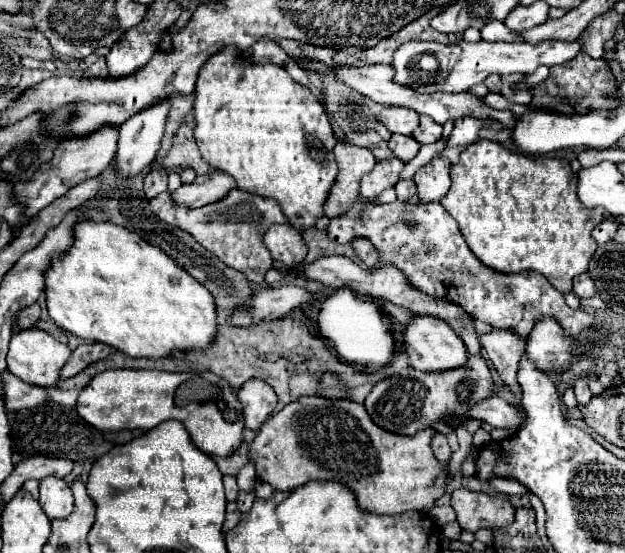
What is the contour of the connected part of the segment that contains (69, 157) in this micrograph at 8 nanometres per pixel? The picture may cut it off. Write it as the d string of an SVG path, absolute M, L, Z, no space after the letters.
M107 125L107 127L101 127L89 135L83 135L83 137L67 137L55 151L55 157L41 165L39 173L45 173L47 171L47 179L45 179L45 185L39 189L39 195L37 199L29 199L29 197L17 197L19 201L23 201L27 205L27 215L29 217L35 217L41 209L45 209L47 205L51 205L55 199L63 197L71 187L83 183L85 179L91 179L91 177L97 177L99 173L103 173L113 157L115 157L115 151L117 151L117 141L119 141L119 127L115 125Z

